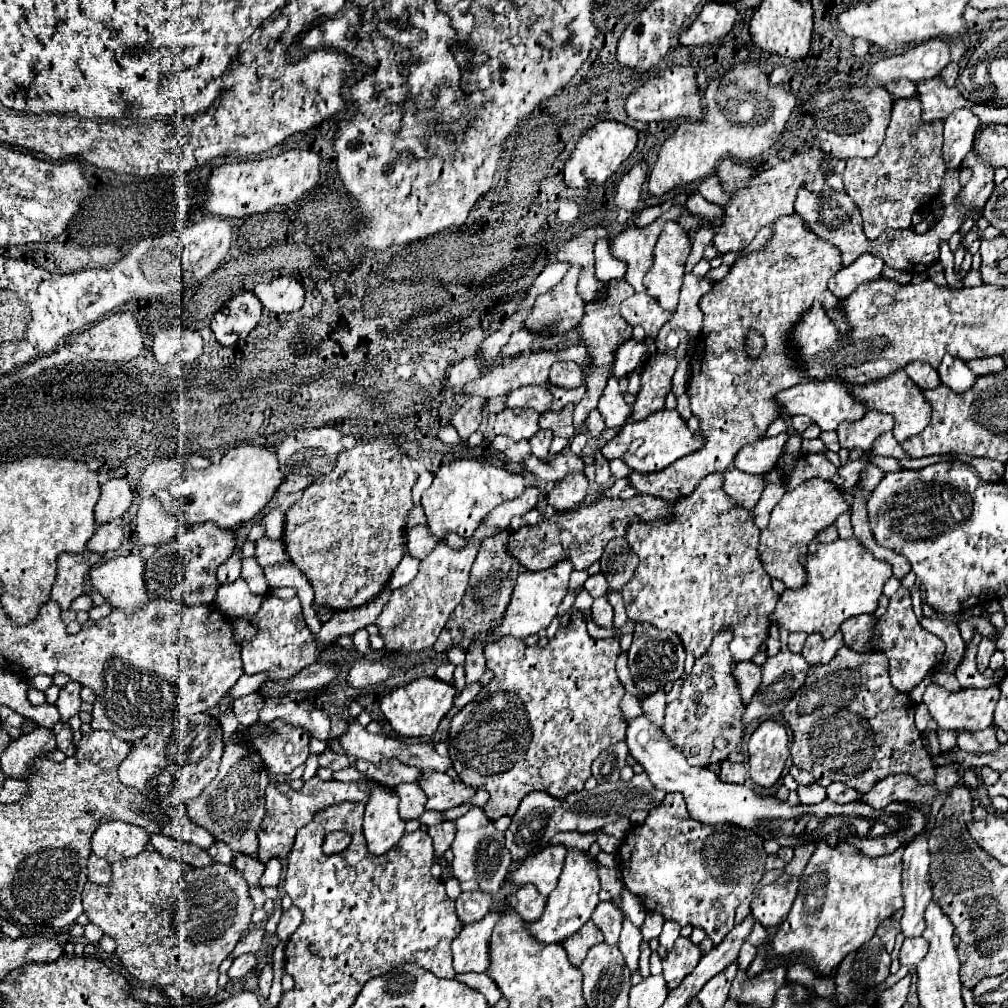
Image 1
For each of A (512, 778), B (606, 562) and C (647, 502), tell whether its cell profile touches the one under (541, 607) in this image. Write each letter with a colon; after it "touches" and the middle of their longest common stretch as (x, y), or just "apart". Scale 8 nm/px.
A: touches (506, 635)
B: apart
C: touches (552, 565)

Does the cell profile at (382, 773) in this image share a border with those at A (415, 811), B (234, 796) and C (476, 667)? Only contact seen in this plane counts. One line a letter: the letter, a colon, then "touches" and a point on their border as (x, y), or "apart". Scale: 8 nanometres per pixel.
A: touches (406, 782)
B: apart
C: apart

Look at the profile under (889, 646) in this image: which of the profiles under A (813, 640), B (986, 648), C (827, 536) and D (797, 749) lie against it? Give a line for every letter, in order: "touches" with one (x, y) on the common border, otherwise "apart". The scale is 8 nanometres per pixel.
A: apart
B: apart
C: apart
D: touches (888, 672)

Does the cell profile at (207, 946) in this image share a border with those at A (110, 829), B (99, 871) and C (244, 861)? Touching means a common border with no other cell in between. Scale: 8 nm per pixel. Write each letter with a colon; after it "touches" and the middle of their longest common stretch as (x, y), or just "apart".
A: touches (127, 858)
B: touches (106, 883)
C: touches (241, 875)

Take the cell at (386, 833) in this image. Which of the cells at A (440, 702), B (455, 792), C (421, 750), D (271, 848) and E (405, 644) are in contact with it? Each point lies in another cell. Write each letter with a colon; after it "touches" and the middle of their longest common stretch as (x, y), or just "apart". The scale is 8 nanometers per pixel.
A: apart
B: apart
C: apart
D: touches (350, 781)
E: apart

